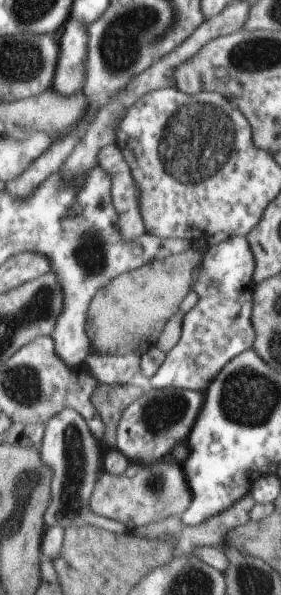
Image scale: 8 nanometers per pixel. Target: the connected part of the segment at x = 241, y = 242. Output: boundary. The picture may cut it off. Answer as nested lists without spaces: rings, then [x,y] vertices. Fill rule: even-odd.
[[[246,236],[228,237],[224,242],[212,244],[203,257],[194,292],[198,295],[196,306],[184,316],[182,336],[178,344],[166,354],[166,360],[150,379],[154,390],[182,389],[206,393],[219,373],[243,352],[253,347],[256,333],[253,329],[252,309],[254,300],[255,255]]]

